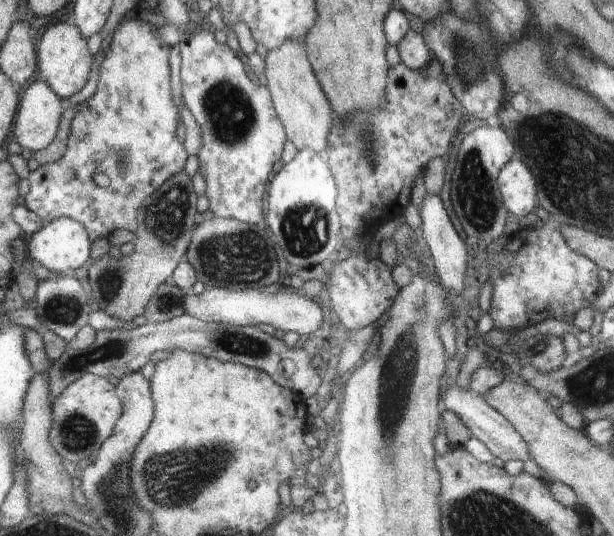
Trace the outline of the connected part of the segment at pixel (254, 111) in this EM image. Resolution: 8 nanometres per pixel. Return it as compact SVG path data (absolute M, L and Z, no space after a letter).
M198 31L187 41L175 44L181 52L180 79L187 108L201 130L202 146L198 152L198 172L206 182L209 208L215 217L237 219L259 225L265 220L265 198L273 163L282 158L286 132L275 112L270 90L253 79L245 67L245 58L234 53L227 43L219 43L213 33Z

